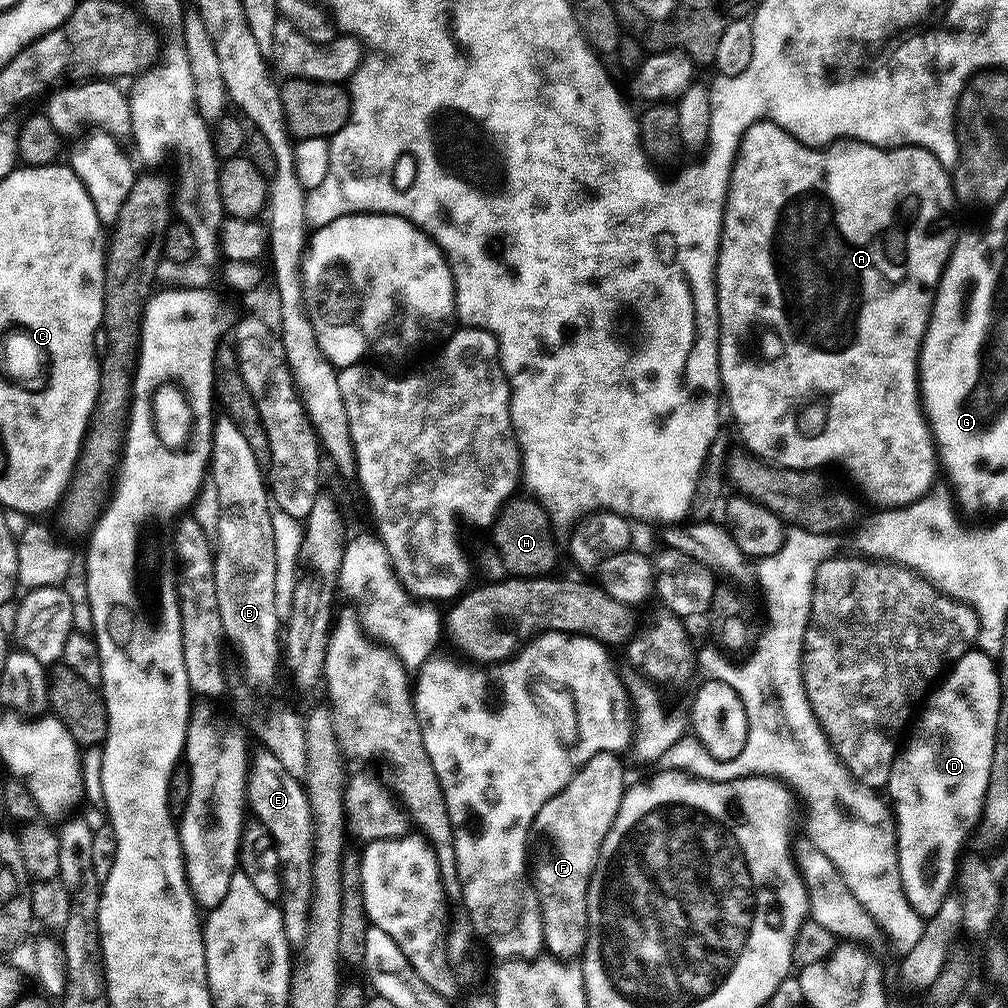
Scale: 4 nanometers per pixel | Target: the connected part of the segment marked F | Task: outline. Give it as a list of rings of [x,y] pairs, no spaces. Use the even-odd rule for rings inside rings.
[[[603,752],[590,758],[562,791],[544,803],[532,823],[530,848],[534,855],[530,860],[530,876],[542,897],[540,916],[544,919],[544,947],[564,960],[583,957],[584,944],[588,941],[588,887],[594,879],[600,847],[626,791],[624,764],[620,760],[623,759],[614,752]]]

